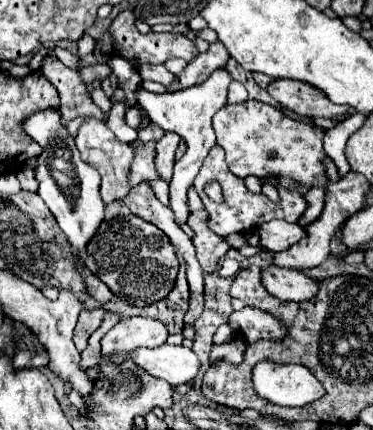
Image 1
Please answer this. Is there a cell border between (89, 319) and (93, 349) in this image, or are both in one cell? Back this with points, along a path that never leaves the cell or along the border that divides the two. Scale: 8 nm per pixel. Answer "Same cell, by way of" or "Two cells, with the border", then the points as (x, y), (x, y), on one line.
Two cells, with the border (81, 353), (86, 349), (88, 339), (100, 327), (101, 323), (103, 322), (103, 319)

